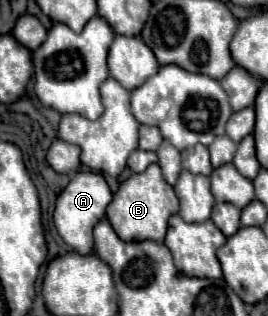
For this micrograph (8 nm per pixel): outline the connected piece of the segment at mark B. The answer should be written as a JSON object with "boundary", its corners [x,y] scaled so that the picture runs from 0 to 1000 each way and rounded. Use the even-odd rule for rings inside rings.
{"boundary":[[[560,519],[537,544],[493,551],[478,570],[463,570],[410,652],[396,658],[396,684],[418,722],[463,766],[604,766],[619,747],[627,690],[649,671],[664,671],[664,627],[649,614],[649,595],[604,563],[604,538],[590,532],[590,519]]]}

